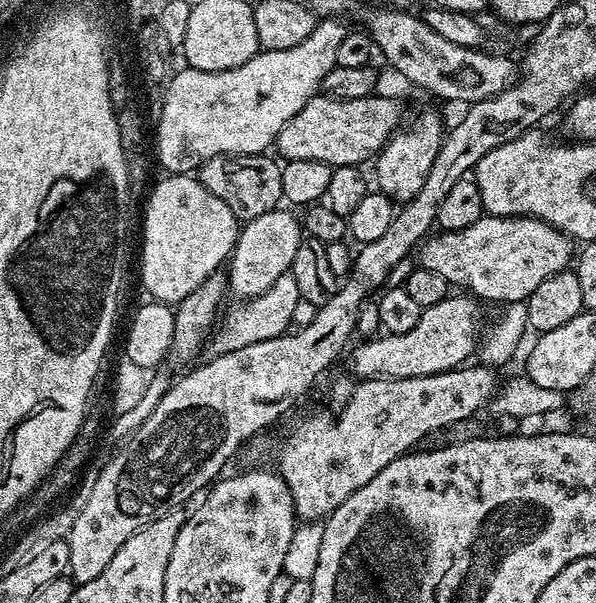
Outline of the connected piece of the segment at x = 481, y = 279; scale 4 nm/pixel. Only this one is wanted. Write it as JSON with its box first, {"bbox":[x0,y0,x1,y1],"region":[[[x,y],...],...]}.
{"bbox":[419,215,574,303],"region":[[[483,215],[471,227],[454,233],[437,231],[426,237],[419,246],[419,265],[443,275],[450,286],[458,285],[458,290],[468,291],[482,302],[521,303],[543,279],[551,279],[551,275],[570,268],[573,248],[574,242],[568,235],[534,217]]]}

